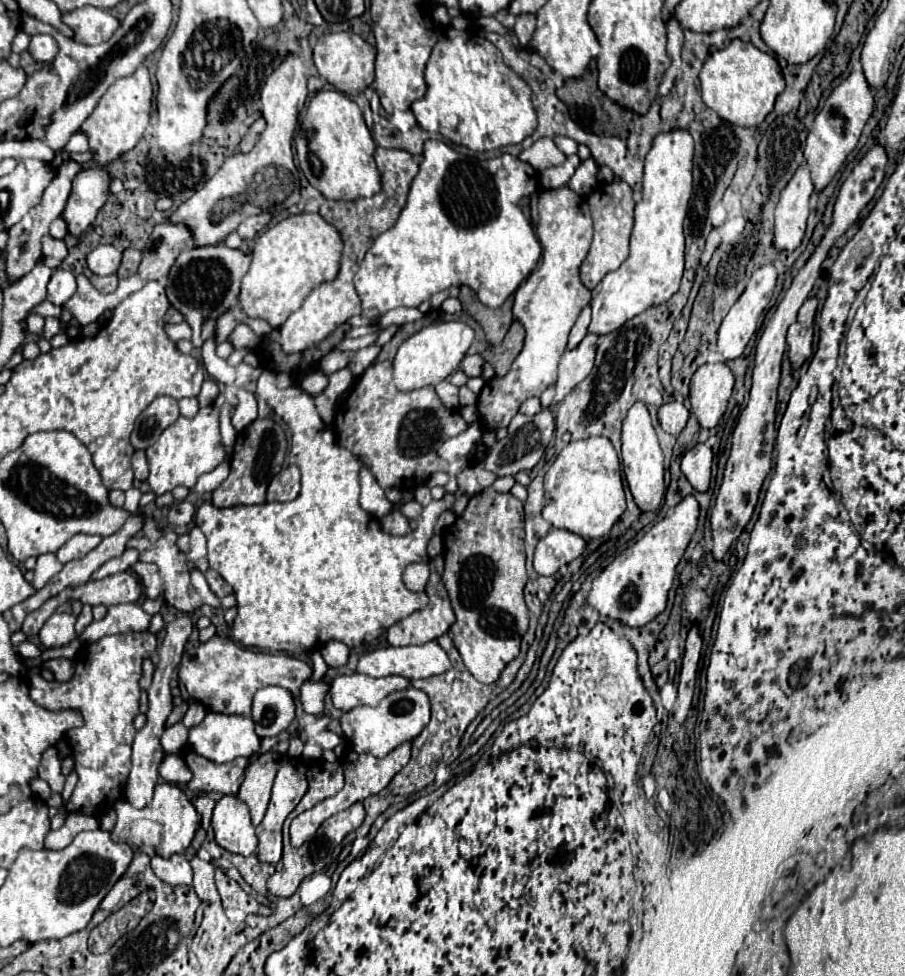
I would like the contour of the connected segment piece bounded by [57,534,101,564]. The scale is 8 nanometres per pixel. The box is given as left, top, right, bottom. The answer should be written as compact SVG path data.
M75 534L63 548L59 548L57 558L61 564L69 562L69 560L77 560L83 558L87 552L91 552L93 548L97 548L101 542L99 536L87 536L87 534Z

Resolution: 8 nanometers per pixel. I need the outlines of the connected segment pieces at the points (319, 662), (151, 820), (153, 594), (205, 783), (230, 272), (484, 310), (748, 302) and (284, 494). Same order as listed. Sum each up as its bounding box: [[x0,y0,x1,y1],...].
[[307,650,327,680],[111,782,201,858],[131,562,161,598],[181,748,249,796],[167,244,251,340],[459,286,513,344],[717,264,777,360],[267,466,299,502]]

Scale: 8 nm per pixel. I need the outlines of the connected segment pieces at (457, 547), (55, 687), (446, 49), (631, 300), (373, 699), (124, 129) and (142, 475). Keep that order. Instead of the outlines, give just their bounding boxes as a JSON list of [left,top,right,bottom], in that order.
[[443,488,529,684],[29,632,157,818],[411,28,537,152],[589,128,694,334],[331,674,409,710],[81,64,153,166],[133,450,147,480]]

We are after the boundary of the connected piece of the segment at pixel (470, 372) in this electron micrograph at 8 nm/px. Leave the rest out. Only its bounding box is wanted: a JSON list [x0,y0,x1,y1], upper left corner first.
[461,354,485,376]

